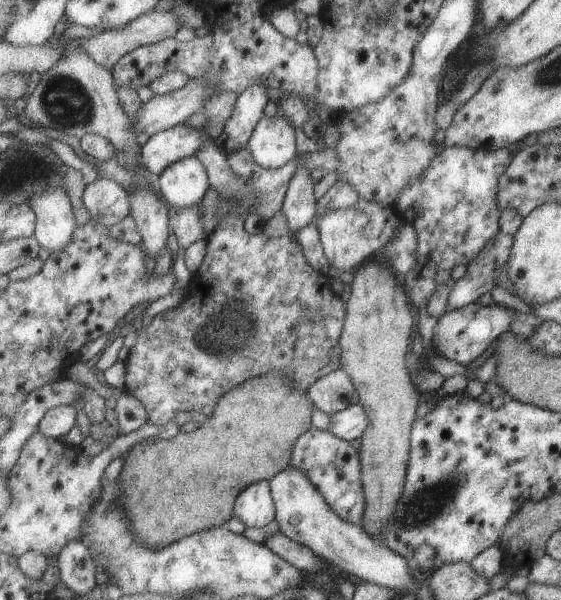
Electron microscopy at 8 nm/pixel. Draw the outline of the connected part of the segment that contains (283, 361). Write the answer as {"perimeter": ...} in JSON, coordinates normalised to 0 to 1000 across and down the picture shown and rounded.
{"perimeter":[[[403,358],[399,363],[394,363],[390,367],[390,372],[385,372],[385,377],[380,380],[380,385],[367,393],[365,398],[365,425],[360,432],[360,437],[357,437],[357,443],[339,457],[337,468],[333,472],[332,487],[333,490],[328,493],[326,500],[317,505],[312,512],[296,515],[294,518],[282,522],[276,528],[271,530],[271,535],[262,543],[242,543],[235,555],[241,560],[241,573],[230,580],[228,583],[223,583],[217,590],[217,595],[221,597],[223,603],[223,650],[226,650],[228,655],[232,655],[235,660],[242,662],[242,667],[250,668],[250,673],[255,673],[257,683],[262,690],[262,700],[275,707],[289,707],[294,703],[299,703],[307,700],[310,692],[316,687],[360,687],[364,693],[371,693],[378,682],[381,680],[381,675],[385,673],[385,668],[392,663],[392,658],[398,658],[401,653],[406,653],[412,647],[417,647],[419,643],[424,643],[426,640],[431,640],[437,633],[442,633],[449,628],[458,628],[463,625],[469,625],[471,622],[481,620],[481,618],[503,618],[508,625],[515,627],[515,632],[522,633],[522,645],[526,648],[531,648],[533,652],[545,653],[547,647],[561,635],[567,633],[567,630],[576,628],[579,623],[585,623],[586,620],[599,618],[602,613],[606,613],[604,607],[604,593],[608,588],[608,580],[604,575],[604,560],[611,545],[611,533],[615,532],[615,510],[610,500],[602,492],[599,492],[592,482],[588,482],[588,460],[572,453],[567,453],[561,447],[556,447],[549,435],[544,432],[544,427],[540,425],[538,412],[533,408],[533,403],[528,400],[528,395],[520,387],[513,393],[501,393],[501,395],[476,395],[467,383],[458,390],[444,390],[439,388],[439,383],[431,378],[433,375],[433,360],[428,358]]]}

